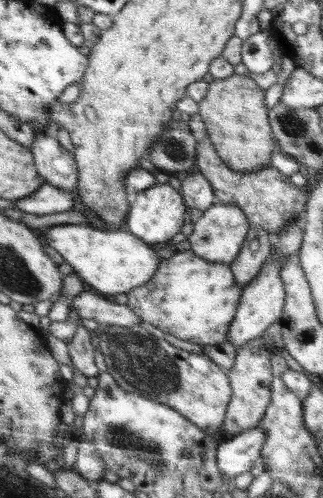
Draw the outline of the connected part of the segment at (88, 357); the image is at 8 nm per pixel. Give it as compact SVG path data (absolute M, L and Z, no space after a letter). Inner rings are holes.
M82 324L76 327L76 333L67 342L70 358L76 368L86 377L98 376L100 371L94 363L95 349L90 339L93 333Z

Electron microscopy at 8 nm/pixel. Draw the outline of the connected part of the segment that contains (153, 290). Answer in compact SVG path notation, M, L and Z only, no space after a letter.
M178 251L169 260L160 259L150 280L128 291L126 296L128 307L142 321L180 340L204 345L226 343L242 290L229 264L204 260L191 251Z

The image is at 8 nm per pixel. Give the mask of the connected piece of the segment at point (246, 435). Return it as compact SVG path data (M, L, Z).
M258 424L219 443L216 465L226 481L232 481L239 474L251 470L254 461L260 456L264 434L266 429Z

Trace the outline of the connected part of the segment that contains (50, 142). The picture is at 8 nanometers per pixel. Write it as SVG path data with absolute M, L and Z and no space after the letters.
M34 132L31 148L37 172L45 178L46 184L74 191L79 180L74 157L59 144L57 138L52 138L47 132Z

